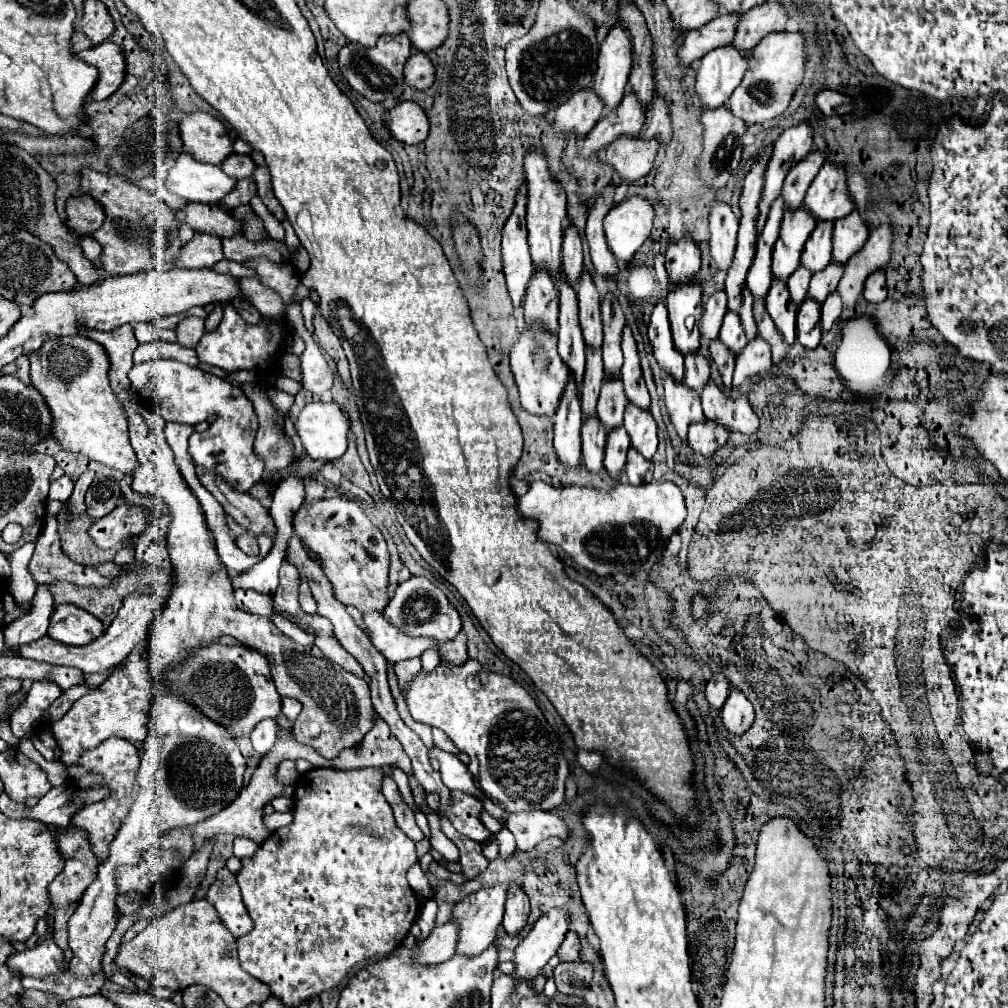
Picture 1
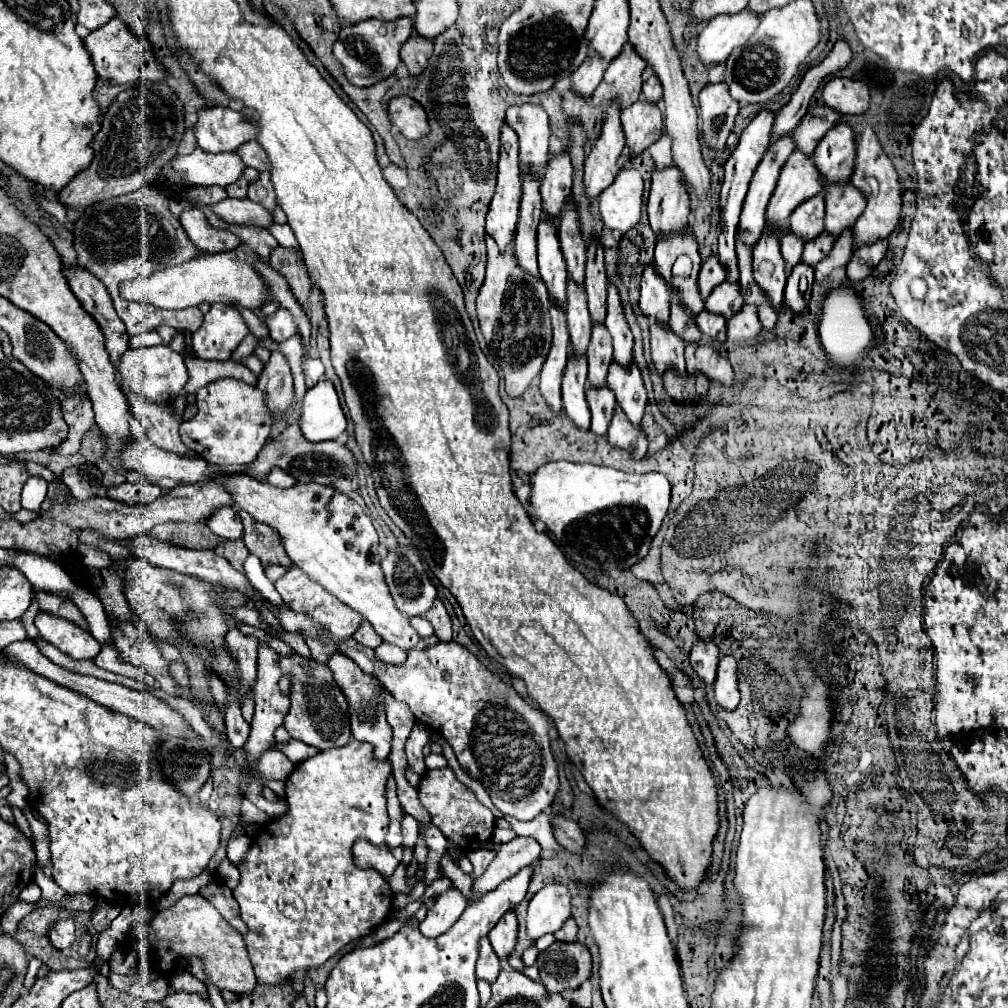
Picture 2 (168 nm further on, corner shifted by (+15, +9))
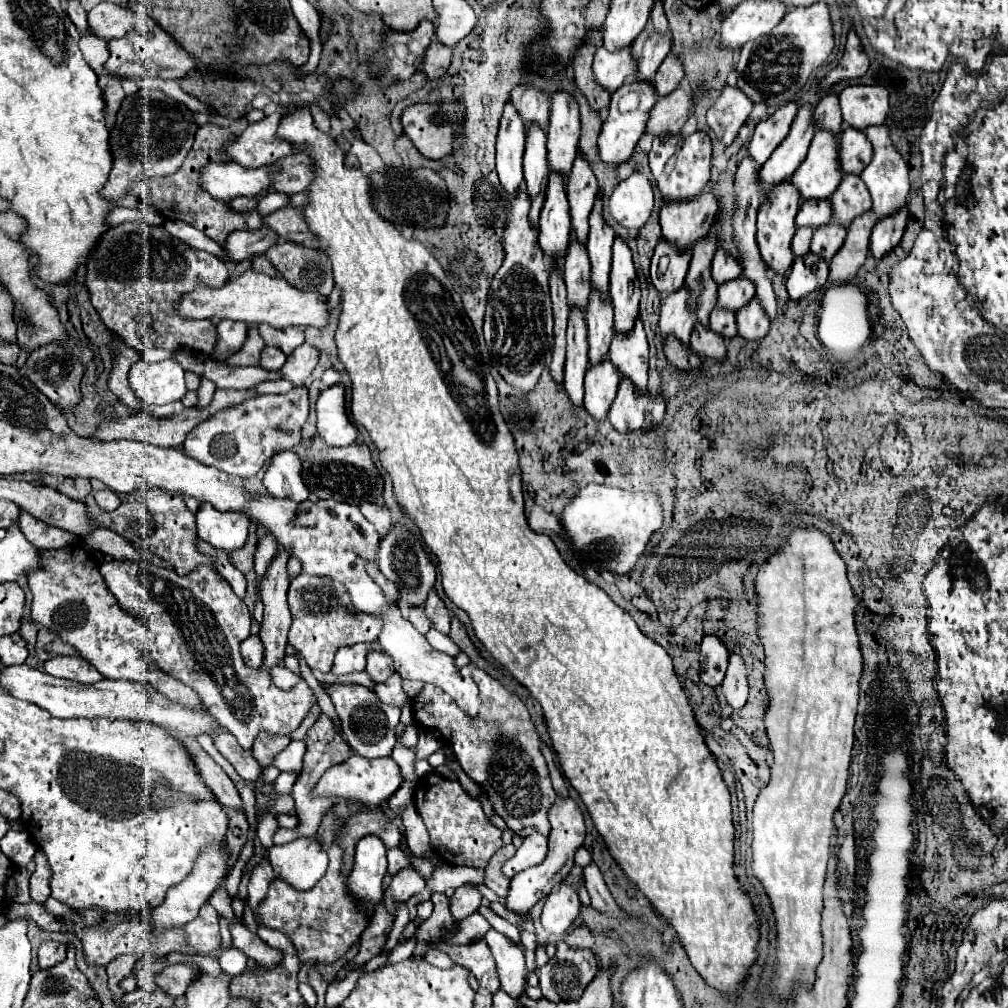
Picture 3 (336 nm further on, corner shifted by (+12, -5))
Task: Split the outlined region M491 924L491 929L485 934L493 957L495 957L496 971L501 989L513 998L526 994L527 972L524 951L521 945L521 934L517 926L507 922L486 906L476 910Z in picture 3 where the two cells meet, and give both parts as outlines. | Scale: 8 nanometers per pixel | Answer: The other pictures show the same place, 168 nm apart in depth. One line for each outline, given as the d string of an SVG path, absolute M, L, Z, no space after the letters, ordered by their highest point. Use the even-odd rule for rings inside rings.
M481 905L476 911L487 919L487 922L491 924L491 928L497 930L499 933L503 933L503 936L507 937L516 946L522 946L521 934L519 934L520 932L517 926L514 926L511 922L507 922L501 916L495 914L489 907Z
M491 928L484 938L493 957L495 957L496 971L501 989L513 998L526 994L527 972L524 951L522 947L503 936L503 933Z

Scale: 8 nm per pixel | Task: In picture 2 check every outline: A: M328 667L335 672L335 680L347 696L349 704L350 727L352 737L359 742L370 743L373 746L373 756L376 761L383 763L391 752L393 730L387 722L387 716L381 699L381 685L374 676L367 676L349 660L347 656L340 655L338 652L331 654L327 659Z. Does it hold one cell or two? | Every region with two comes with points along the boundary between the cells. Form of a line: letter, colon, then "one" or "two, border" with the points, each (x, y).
A: one

